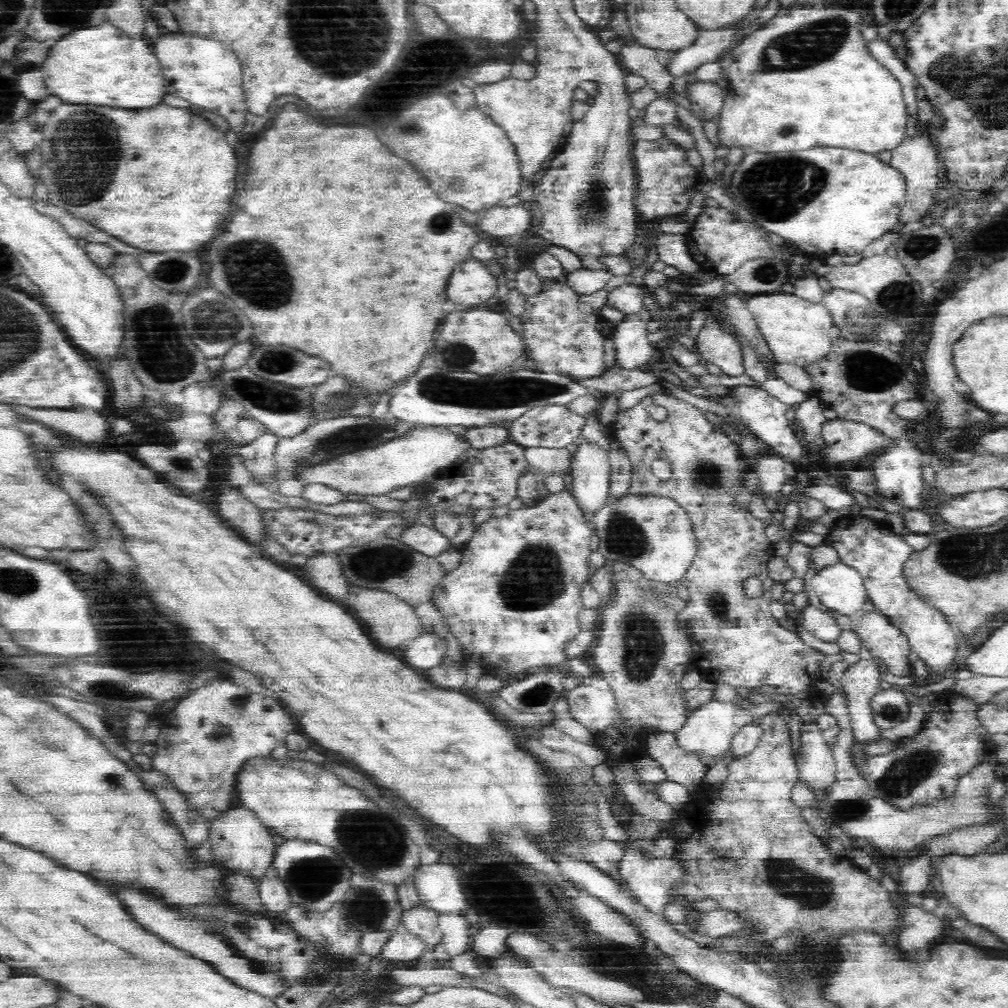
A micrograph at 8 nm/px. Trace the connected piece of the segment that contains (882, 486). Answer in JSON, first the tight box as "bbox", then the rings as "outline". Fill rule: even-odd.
{"bbox":[871,442,922,510],"outline":[[[916,442],[888,446],[871,464],[877,478],[876,492],[895,499],[904,510],[921,508],[922,454]]]}

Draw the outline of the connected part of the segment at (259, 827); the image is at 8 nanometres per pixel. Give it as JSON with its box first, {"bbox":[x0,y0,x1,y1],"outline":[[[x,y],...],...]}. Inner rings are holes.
{"bbox":[209,805,277,879],"outline":[[[244,805],[236,806],[236,808],[228,807],[220,814],[216,814],[216,818],[211,821],[209,834],[213,854],[220,856],[221,864],[228,870],[242,870],[260,879],[273,865],[277,851],[276,842],[272,836],[274,830],[253,810]]]}

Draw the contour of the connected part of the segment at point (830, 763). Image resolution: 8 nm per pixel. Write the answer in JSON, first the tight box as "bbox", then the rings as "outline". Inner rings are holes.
{"bbox":[797,722,836,791],"outline":[[[816,722],[800,727],[800,748],[797,754],[799,780],[809,782],[816,791],[827,791],[836,779],[836,761],[833,747],[824,740]]]}

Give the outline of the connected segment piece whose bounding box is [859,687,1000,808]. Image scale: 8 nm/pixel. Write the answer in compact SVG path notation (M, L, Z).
M955 688L934 693L934 706L930 714L926 715L922 727L912 736L906 736L899 741L892 742L890 750L884 750L876 756L871 756L862 766L860 775L866 779L872 796L887 800L900 808L910 808L914 802L928 802L932 799L945 798L952 795L957 788L961 776L971 774L982 762L984 756L992 756L1000 747L993 746L991 740L996 733L990 732L980 720L981 702L972 700L971 696L964 696L955 692Z

